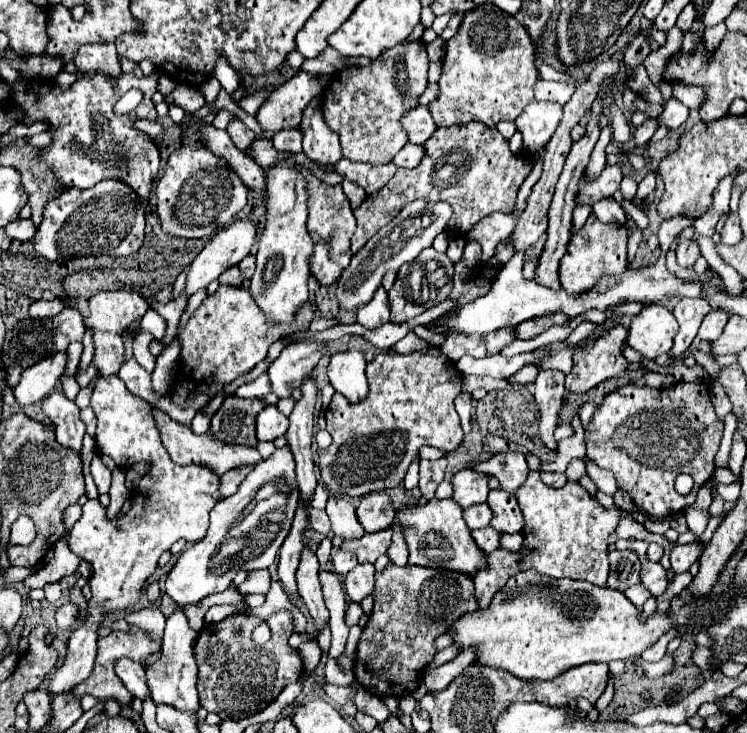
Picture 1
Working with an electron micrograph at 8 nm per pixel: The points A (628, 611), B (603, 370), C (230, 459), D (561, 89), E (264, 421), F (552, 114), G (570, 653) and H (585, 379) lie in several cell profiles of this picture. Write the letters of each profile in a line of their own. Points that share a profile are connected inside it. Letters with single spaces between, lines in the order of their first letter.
A G
B H
C
D
E
F

